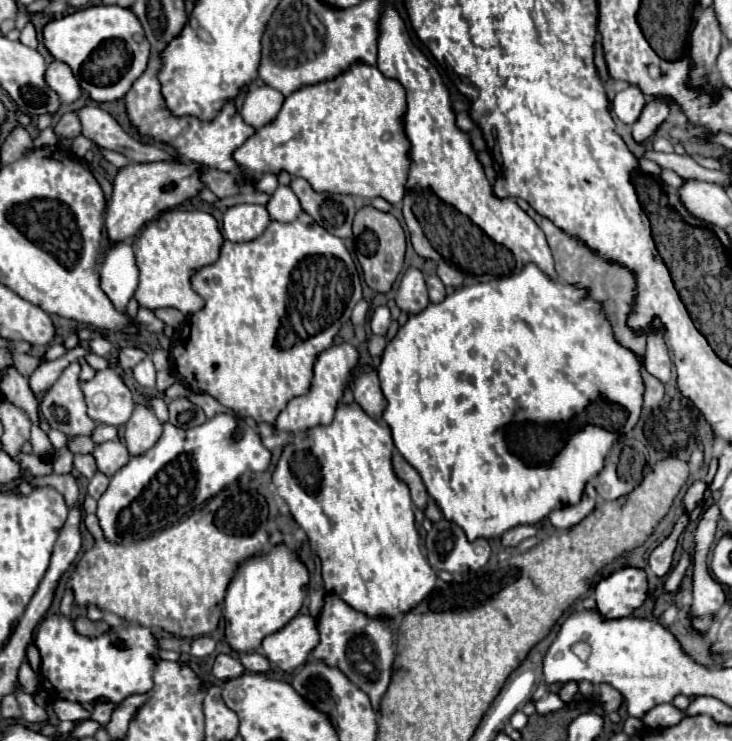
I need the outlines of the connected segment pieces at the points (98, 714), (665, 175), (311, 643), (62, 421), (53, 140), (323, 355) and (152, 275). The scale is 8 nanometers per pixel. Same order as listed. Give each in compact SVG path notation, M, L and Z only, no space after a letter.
M98 700L94 704L94 712L92 712L92 720L96 722L102 722L102 724L108 724L110 722L110 714L114 710L114 704L112 702L106 702L106 700Z
M662 170L662 174L660 174L660 178L670 186L670 188L680 188L680 186L684 186L684 178L680 178L676 172L672 172L672 170Z
M310 614L294 616L284 628L262 640L262 650L268 662L284 672L302 666L318 644L316 618Z
M79 362L71 363L44 392L38 406L50 428L56 428L66 436L90 436L96 426L96 422L86 414L86 402L78 378L80 372Z
M46 128L40 132L39 136L34 139L33 142L35 148L41 148L44 146L48 146L49 148L56 148L58 138L52 128Z
M338 344L338 346L330 346L328 350L320 352L316 358L316 364L314 364L314 376L312 376L310 390L302 396L292 398L286 404L286 408L276 416L276 420L272 424L274 430L276 432L302 432L306 428L332 422L336 404L342 396L344 386L348 384L350 372L356 368L356 364L358 364L358 352L352 344Z
M166 210L156 220L148 222L136 238L136 264L140 270L140 284L134 294L140 308L152 312L160 308L176 308L184 316L198 312L204 300L190 288L190 276L194 270L212 264L218 258L218 250L224 238L218 230L218 222L200 210Z

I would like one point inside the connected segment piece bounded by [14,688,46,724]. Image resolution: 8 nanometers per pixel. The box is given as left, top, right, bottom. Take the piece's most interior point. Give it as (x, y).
(31, 712)

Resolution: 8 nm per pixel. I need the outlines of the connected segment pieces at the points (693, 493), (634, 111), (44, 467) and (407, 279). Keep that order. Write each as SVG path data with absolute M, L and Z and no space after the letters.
M696 480L696 482L688 488L688 492L686 492L686 496L684 496L684 508L686 508L688 512L692 512L692 510L704 500L706 490L708 490L708 484L706 484L704 480Z
M628 86L626 90L616 94L616 98L612 102L612 110L620 122L634 124L642 112L644 104L646 104L646 96L640 92L640 88Z
M18 454L18 460L22 462L26 474L30 476L46 476L52 472L52 466L48 462L38 460L36 454Z
M408 268L400 280L400 288L396 294L396 304L400 310L416 314L428 306L428 292L424 276L418 268Z

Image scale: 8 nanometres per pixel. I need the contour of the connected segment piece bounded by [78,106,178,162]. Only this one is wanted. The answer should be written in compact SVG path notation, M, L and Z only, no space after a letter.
M84 106L78 110L82 122L82 134L96 142L106 150L116 150L130 158L132 162L164 162L164 160L178 160L174 154L166 152L162 146L136 140L128 136L120 124L102 108L98 106Z

